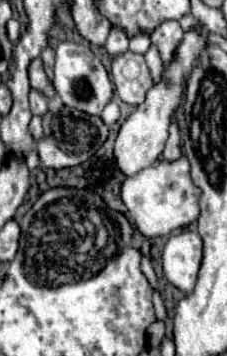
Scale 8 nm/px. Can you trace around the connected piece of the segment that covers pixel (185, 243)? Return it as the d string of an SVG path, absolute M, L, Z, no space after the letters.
M195 231L171 235L163 249L163 273L177 289L191 293L203 259L203 241Z

